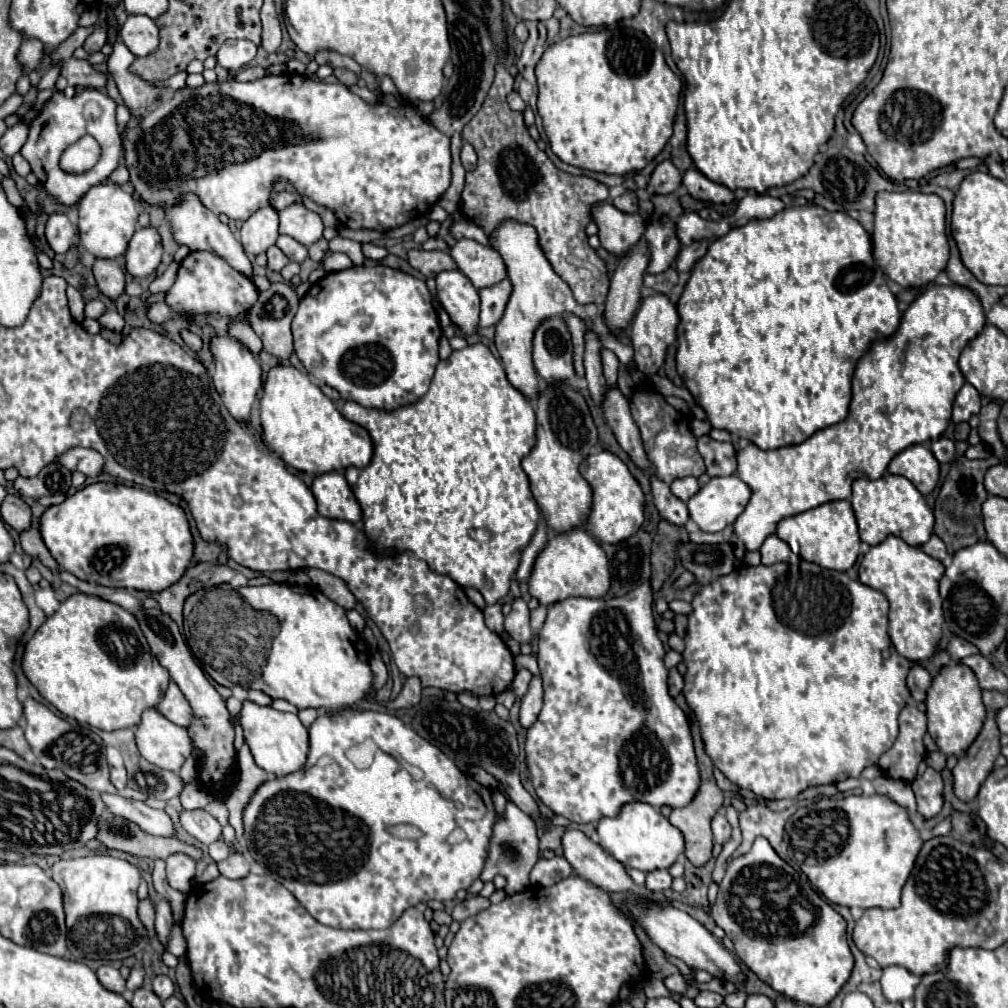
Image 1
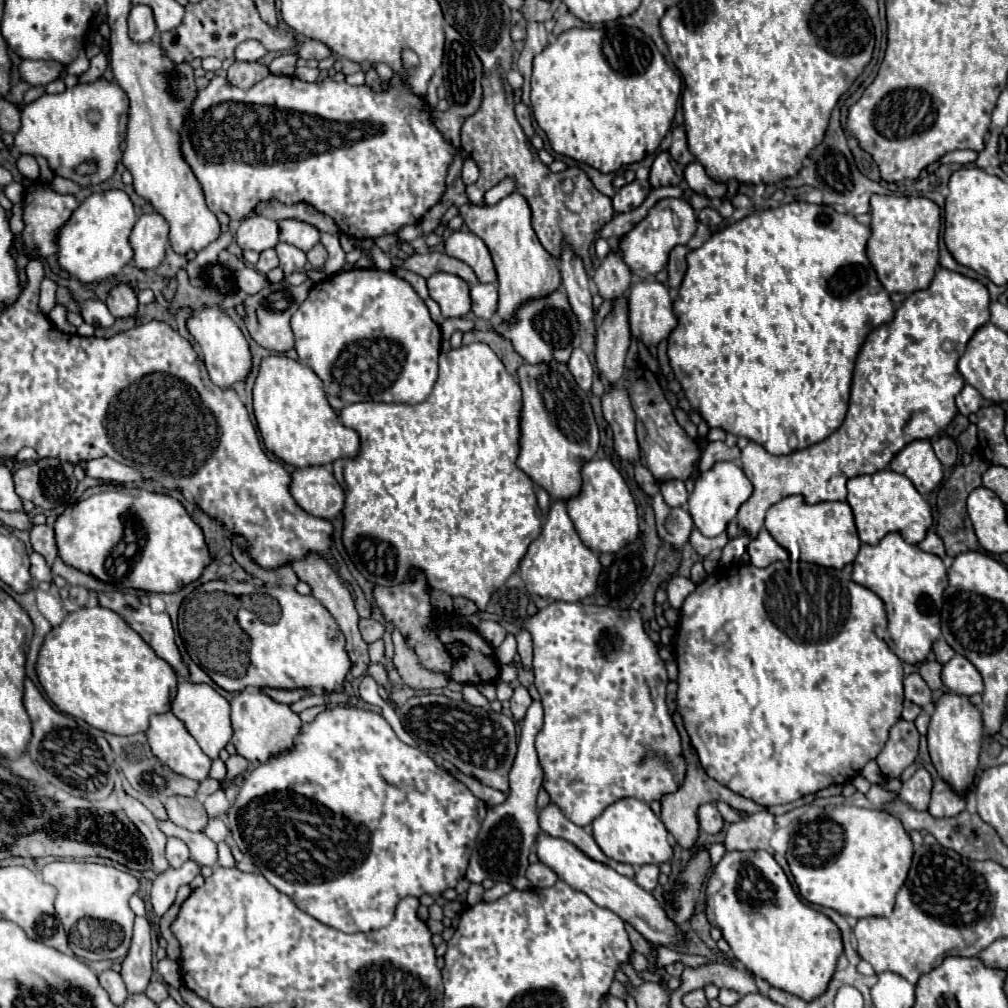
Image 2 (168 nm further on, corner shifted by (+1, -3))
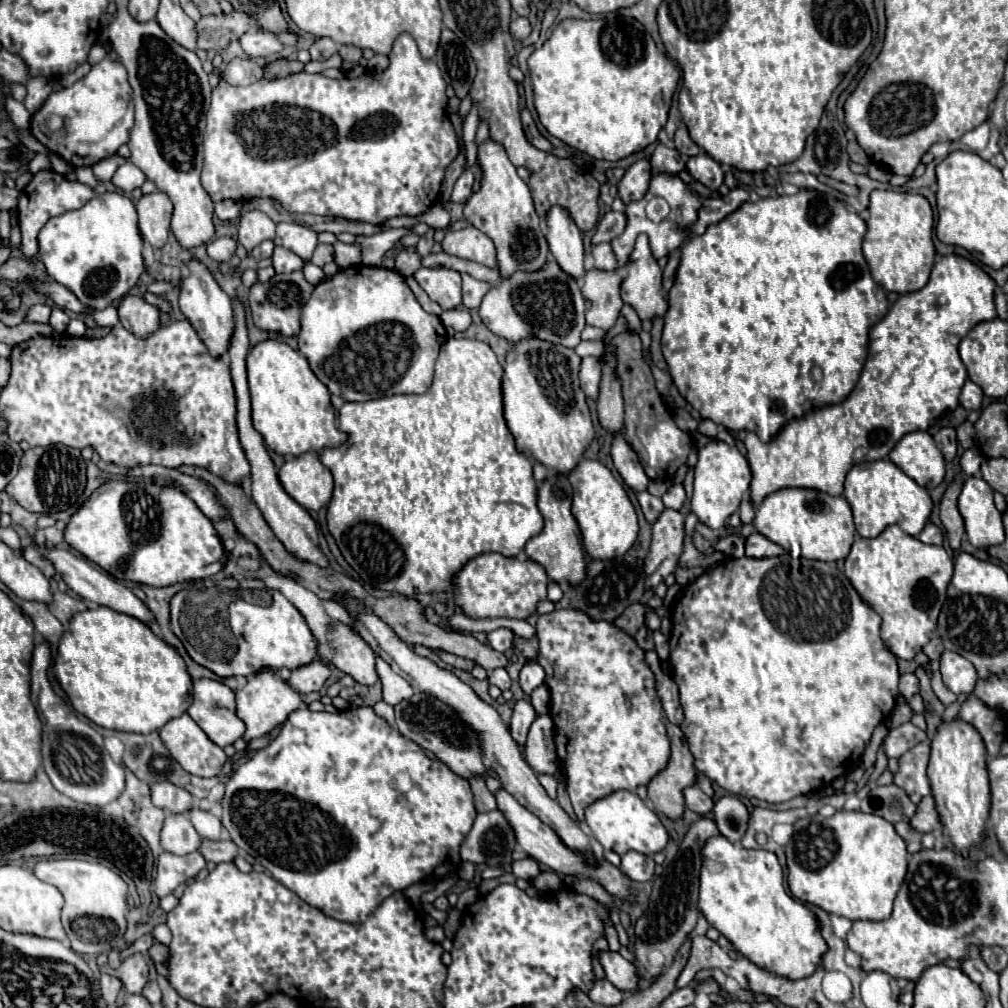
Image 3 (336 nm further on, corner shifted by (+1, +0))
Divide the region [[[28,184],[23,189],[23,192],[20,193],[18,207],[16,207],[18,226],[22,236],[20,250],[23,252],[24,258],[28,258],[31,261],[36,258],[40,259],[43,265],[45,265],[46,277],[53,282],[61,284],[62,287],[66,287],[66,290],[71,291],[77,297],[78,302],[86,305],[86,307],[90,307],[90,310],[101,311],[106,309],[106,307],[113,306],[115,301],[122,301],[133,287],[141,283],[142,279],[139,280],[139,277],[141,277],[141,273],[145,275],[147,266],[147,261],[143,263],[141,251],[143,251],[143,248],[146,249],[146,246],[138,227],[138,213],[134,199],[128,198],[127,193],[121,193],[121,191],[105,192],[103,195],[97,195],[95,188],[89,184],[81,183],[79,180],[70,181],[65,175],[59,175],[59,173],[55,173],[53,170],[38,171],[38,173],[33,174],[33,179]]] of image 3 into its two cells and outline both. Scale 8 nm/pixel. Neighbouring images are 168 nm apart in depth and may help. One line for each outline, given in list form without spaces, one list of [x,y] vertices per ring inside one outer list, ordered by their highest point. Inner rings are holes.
[[[53,170],[38,171],[38,173],[33,174],[33,179],[28,184],[20,193],[16,212],[18,213],[18,226],[22,236],[20,250],[23,252],[24,258],[33,261],[38,258],[39,231],[43,229],[47,221],[66,211],[80,209],[97,194],[95,188],[89,184],[81,183],[79,180],[70,181],[65,175],[59,175]]]
[[[121,191],[113,193],[105,192],[103,195],[98,194],[96,197],[93,197],[93,199],[85,203],[80,209],[66,211],[61,215],[56,215],[56,217],[49,219],[43,229],[39,231],[37,259],[40,259],[43,265],[45,265],[45,271],[47,272],[46,277],[48,277],[48,279],[61,284],[62,287],[66,287],[66,290],[71,291],[73,295],[77,297],[78,302],[86,305],[86,307],[90,307],[90,310],[101,311],[106,309],[106,307],[113,306],[115,301],[122,301],[133,287],[141,283],[142,279],[139,280],[139,277],[141,277],[141,273],[145,275],[147,266],[147,261],[143,263],[143,255],[141,255],[143,248],[146,249],[146,246],[138,227],[138,213],[134,199],[128,198],[127,193],[121,193]]]

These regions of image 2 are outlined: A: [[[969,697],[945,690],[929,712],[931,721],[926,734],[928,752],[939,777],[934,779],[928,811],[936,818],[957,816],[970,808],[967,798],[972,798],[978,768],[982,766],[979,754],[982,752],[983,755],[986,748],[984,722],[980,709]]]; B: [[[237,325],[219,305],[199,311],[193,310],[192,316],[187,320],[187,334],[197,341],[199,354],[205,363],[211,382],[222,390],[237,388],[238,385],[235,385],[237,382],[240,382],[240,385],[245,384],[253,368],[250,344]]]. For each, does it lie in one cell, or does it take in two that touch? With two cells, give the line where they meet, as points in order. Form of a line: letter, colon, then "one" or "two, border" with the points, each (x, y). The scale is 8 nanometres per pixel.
A: two, border (939, 777), (948, 781), (958, 790), (966, 790), (973, 785)
B: one

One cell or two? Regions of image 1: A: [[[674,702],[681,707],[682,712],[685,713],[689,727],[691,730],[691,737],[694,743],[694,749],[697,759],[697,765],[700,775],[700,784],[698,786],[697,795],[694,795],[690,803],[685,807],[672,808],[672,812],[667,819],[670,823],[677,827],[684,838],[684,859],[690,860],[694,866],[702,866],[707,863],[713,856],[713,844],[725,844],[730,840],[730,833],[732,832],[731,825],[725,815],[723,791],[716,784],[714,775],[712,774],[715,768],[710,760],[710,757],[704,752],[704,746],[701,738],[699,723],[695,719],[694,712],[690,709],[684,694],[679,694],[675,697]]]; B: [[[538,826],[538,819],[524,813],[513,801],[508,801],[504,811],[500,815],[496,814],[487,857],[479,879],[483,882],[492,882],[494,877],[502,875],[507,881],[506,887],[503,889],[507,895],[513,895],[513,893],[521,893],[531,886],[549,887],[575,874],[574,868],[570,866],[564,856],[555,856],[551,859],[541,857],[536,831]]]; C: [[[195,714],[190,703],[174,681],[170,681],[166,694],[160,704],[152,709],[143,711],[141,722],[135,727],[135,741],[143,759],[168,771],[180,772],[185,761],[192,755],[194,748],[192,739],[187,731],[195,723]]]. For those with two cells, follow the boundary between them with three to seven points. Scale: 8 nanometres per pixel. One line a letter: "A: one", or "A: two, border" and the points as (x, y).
A: two, border (723, 808), (710, 820), (714, 842)
B: two, border (541, 857), (530, 870), (528, 879), (531, 885)
C: two, border (154, 708), (172, 722), (186, 728)

